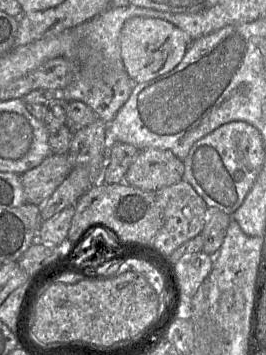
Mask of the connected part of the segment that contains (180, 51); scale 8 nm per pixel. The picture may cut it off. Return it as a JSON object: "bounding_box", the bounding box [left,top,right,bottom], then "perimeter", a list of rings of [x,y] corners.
{"bounding_box":[120,17,190,84],"perimeter":[[[132,17],[124,23],[120,32],[121,57],[134,84],[148,82],[170,72],[181,62],[190,44],[182,30],[155,18]]]}

